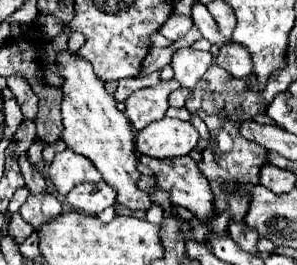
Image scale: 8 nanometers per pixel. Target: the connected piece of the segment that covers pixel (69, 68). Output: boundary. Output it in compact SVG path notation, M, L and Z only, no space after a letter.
M63 52L57 56L59 74L65 78L63 90L63 140L69 150L85 156L103 174L103 180L117 190L117 202L131 210L147 211L152 203L149 193L137 190L137 154L133 144L133 130L123 112L117 110L117 100L105 90L103 82L93 72L93 66L77 54Z

